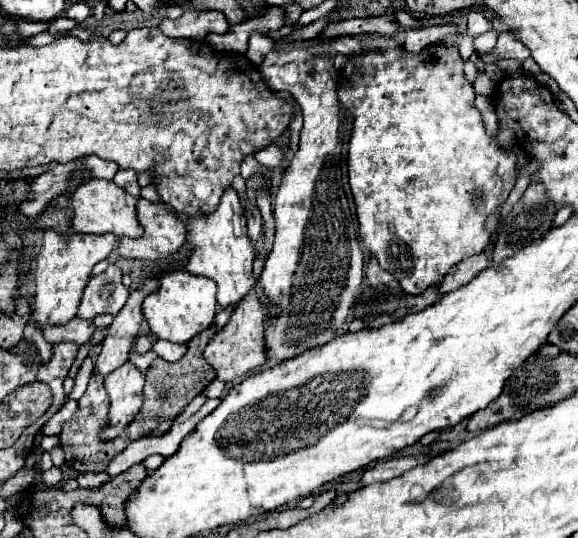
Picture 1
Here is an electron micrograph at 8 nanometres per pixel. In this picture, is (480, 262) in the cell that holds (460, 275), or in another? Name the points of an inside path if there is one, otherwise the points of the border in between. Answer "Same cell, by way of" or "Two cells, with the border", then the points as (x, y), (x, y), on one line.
Same cell, by way of (470, 271)

